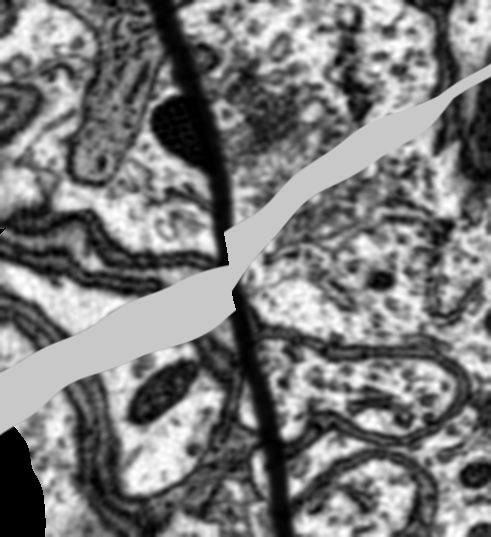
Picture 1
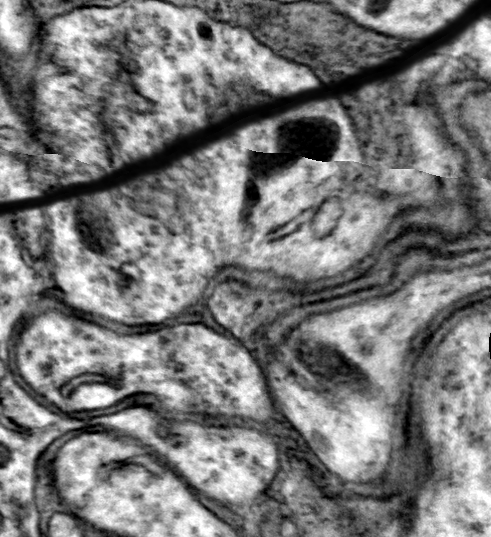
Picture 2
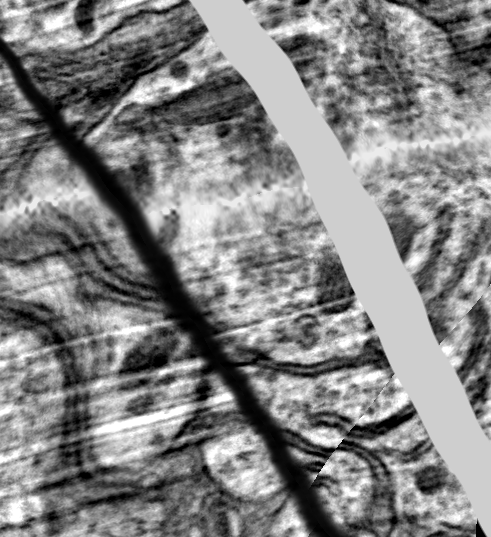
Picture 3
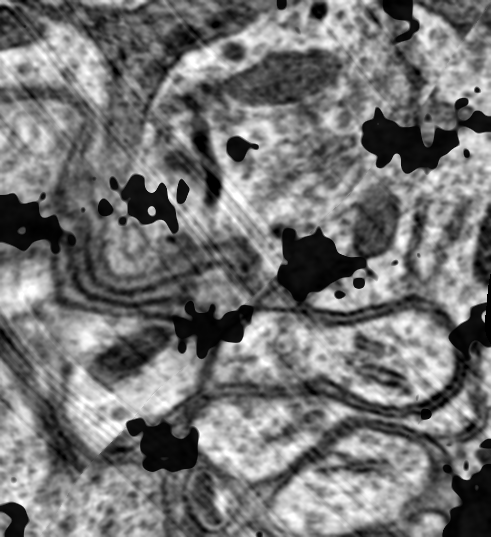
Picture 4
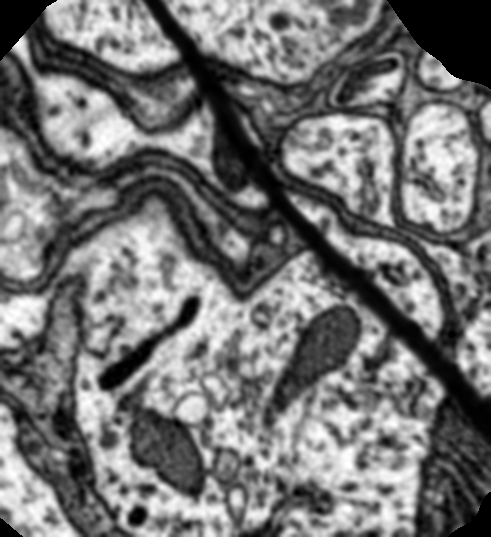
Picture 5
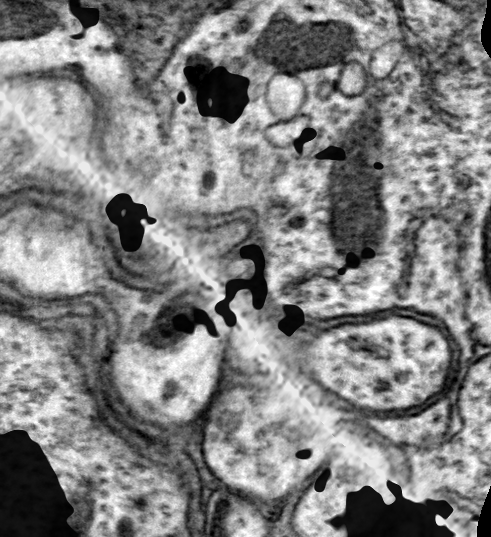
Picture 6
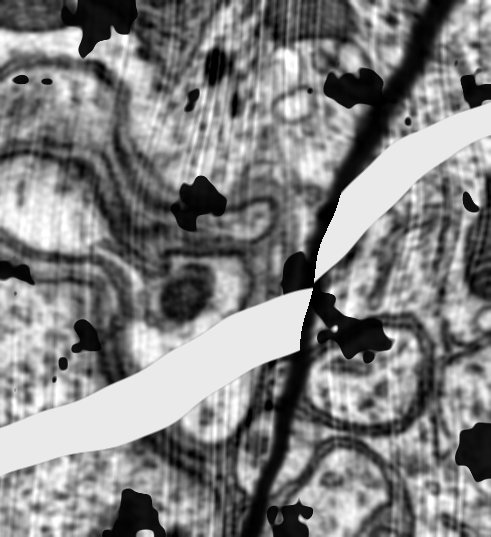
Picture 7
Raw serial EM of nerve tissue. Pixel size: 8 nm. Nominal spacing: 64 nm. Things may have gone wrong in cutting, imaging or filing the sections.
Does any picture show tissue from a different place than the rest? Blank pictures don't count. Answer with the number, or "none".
none

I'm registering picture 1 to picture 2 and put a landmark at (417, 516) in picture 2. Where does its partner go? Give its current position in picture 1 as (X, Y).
(108, 520)

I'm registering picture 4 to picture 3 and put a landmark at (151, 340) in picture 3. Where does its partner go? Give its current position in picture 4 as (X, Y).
(120, 351)

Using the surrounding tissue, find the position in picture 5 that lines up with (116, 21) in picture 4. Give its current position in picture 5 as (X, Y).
(4, 383)

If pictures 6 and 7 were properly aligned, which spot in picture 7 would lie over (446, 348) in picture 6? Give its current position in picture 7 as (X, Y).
(418, 348)

